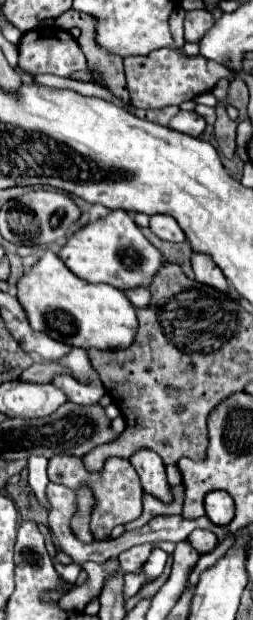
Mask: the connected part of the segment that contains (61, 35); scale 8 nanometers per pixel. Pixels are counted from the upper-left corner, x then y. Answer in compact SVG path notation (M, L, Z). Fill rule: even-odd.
M37 28L21 38L19 66L31 74L69 76L71 72L85 70L87 60L69 32Z

